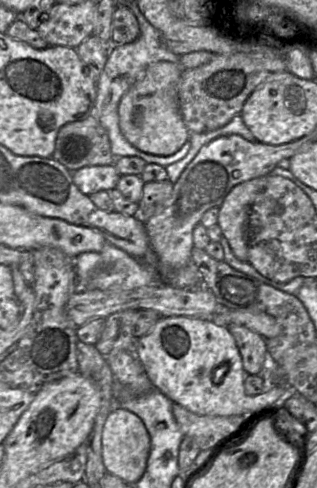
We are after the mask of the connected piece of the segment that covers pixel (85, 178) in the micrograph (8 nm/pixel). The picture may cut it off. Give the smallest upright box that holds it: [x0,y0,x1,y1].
[72,164,120,196]

